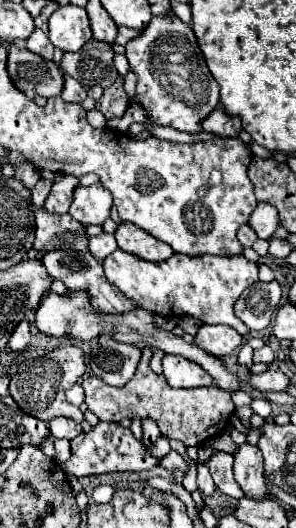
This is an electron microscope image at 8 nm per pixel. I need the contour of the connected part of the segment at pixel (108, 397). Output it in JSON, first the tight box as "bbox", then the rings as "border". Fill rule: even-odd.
{"bbox":[82,348,234,446],"border":[[[144,348],[144,356],[140,360],[140,366],[134,374],[134,378],[122,386],[114,388],[104,384],[100,378],[92,376],[82,382],[82,388],[86,390],[86,406],[90,412],[94,412],[100,420],[106,422],[120,422],[122,418],[152,418],[160,432],[168,438],[176,438],[184,442],[186,446],[200,446],[206,440],[214,438],[216,434],[222,434],[234,414],[232,398],[228,390],[220,390],[218,386],[204,386],[204,388],[170,388],[166,378],[162,374],[152,372],[148,360],[152,358],[152,350]]]}

